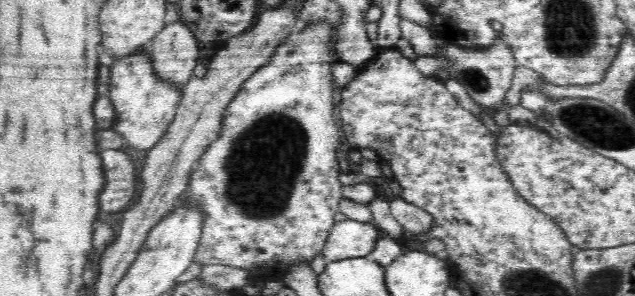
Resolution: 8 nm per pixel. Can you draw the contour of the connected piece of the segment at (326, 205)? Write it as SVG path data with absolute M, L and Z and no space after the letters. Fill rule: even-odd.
M316 21L307 24L299 31L292 31L281 42L266 65L260 67L250 78L247 78L242 84L241 89L236 93L236 98L228 104L224 119L222 121L221 136L218 137L205 150L200 160L195 164L189 185L185 192L179 198L179 203L184 205L196 205L204 213L204 226L202 228L201 240L199 242L193 262L199 262L204 265L226 265L240 269L252 270L252 268L278 268L278 274L284 276L287 270L296 263L306 261L310 263L317 254L322 254L322 250L328 236L332 232L331 228L336 222L334 215L339 212L339 204L343 199L342 186L338 176L343 170L343 162L339 159L338 147L341 144L341 130L334 121L334 92L333 86L333 64L335 60L335 51L330 47L331 26L328 21Z

